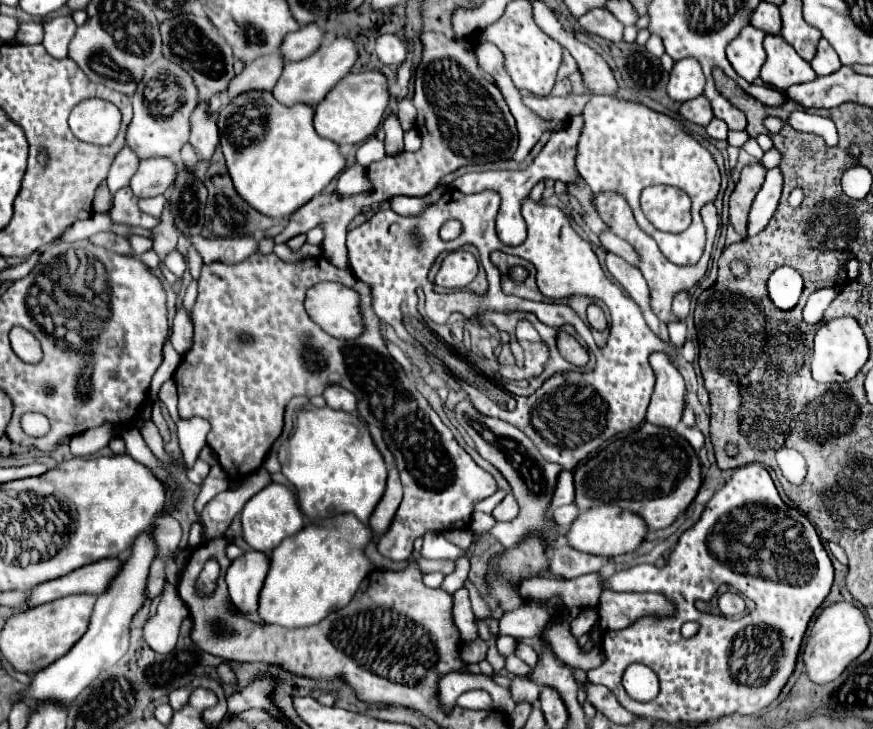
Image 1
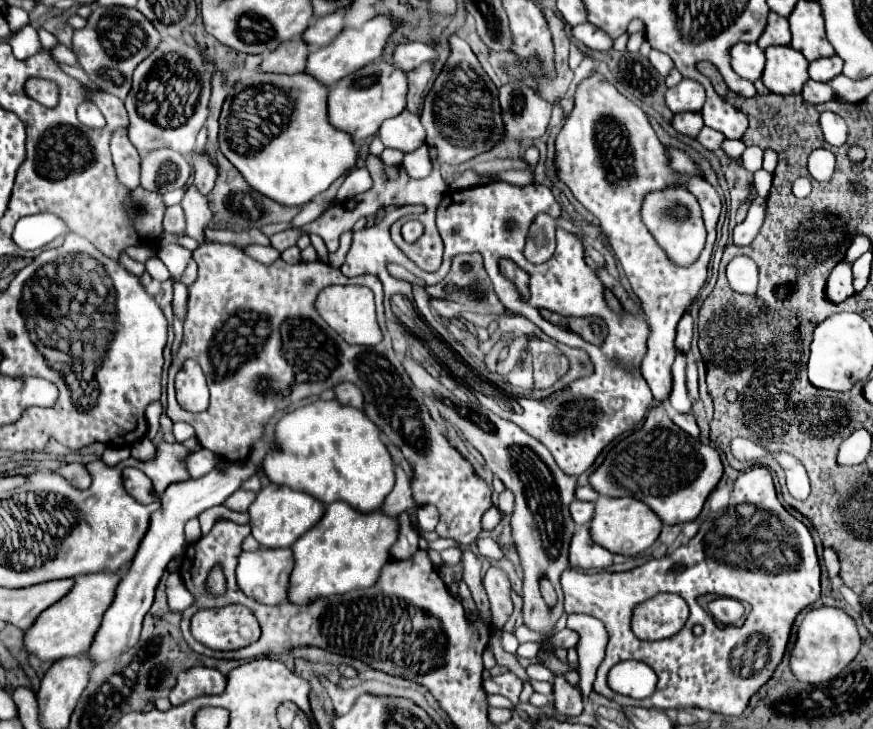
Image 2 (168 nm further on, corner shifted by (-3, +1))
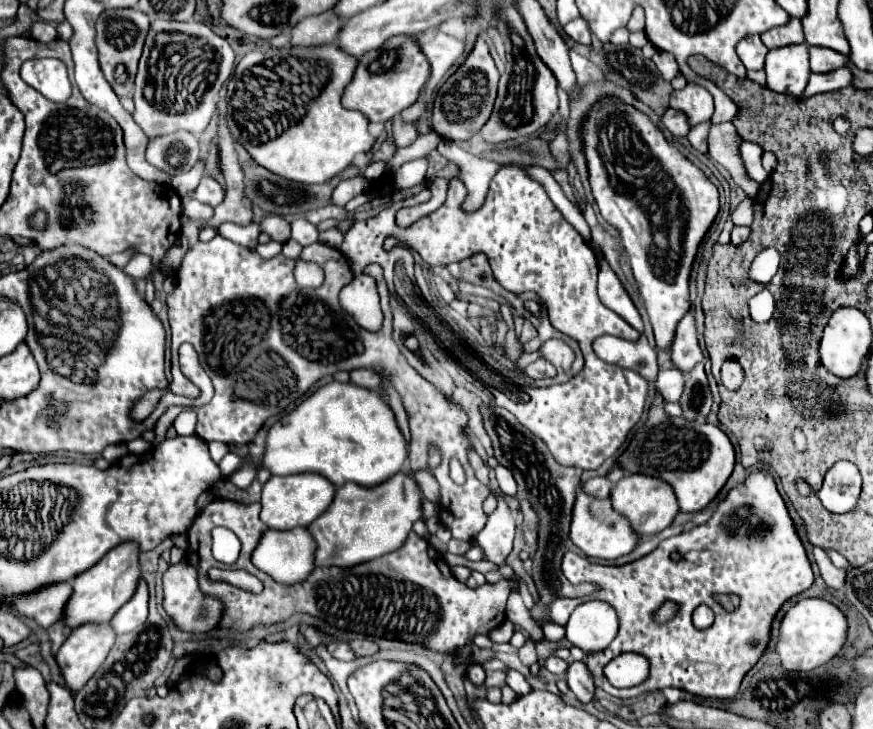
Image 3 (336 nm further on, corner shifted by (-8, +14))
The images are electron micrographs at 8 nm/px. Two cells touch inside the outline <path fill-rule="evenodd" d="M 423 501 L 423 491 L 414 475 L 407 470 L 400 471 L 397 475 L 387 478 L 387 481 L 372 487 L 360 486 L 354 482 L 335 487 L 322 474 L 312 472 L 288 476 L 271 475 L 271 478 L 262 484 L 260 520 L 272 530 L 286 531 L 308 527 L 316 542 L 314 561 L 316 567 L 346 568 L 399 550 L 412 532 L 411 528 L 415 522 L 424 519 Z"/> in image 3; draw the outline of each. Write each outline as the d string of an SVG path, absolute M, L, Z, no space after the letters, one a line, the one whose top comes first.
M407 470L398 472L397 475L387 478L378 486L365 487L354 482L347 482L343 486L336 487L333 503L325 510L324 514L308 526L312 538L316 542L314 564L316 567L350 567L363 562L369 562L374 558L380 558L390 552L395 552L402 547L412 532L417 520L424 519L422 511L424 497L423 491L416 482L414 475Z
M300 473L288 476L271 475L271 478L262 484L260 505L260 520L268 529L286 531L308 527L325 513L333 503L336 487L319 473Z

